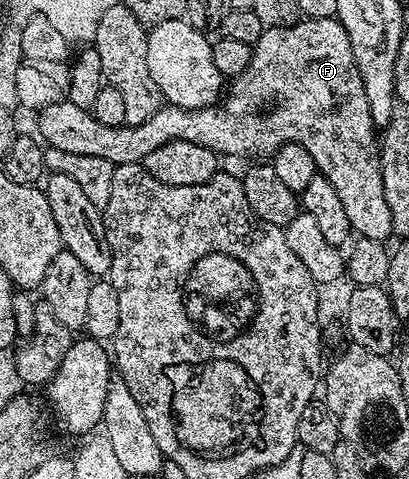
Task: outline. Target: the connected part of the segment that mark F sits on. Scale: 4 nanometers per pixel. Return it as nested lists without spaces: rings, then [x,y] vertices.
[[[315,17],[298,19],[295,24],[285,24],[284,26],[269,26],[262,31],[261,37],[258,38],[256,44],[253,45],[253,53],[251,54],[251,62],[247,66],[247,70],[243,70],[243,74],[232,77],[230,86],[224,93],[223,99],[214,104],[211,108],[175,108],[172,106],[163,106],[157,112],[153,112],[147,122],[142,124],[122,124],[121,126],[103,126],[103,122],[99,122],[93,116],[92,111],[87,108],[80,108],[69,101],[68,98],[49,104],[45,108],[40,109],[36,113],[37,128],[40,139],[46,145],[55,150],[67,150],[67,154],[91,154],[91,158],[107,158],[107,162],[111,162],[114,166],[119,164],[141,164],[147,158],[147,154],[151,154],[151,150],[155,150],[159,146],[163,146],[169,140],[187,140],[195,142],[201,146],[207,146],[212,152],[225,156],[257,156],[253,158],[265,158],[270,154],[278,152],[285,144],[301,144],[307,154],[311,154],[311,158],[315,158],[315,166],[318,173],[327,178],[327,182],[331,182],[331,186],[335,186],[335,194],[339,194],[339,199],[343,202],[343,210],[347,213],[347,222],[350,229],[358,237],[366,236],[372,240],[382,242],[388,241],[393,236],[393,227],[391,226],[391,209],[387,206],[387,198],[383,196],[383,174],[381,173],[381,149],[379,147],[379,136],[375,131],[375,125],[371,118],[371,110],[368,106],[367,91],[364,90],[363,78],[356,68],[355,55],[352,54],[352,43],[348,38],[347,30],[340,24],[339,20],[334,17]]]

